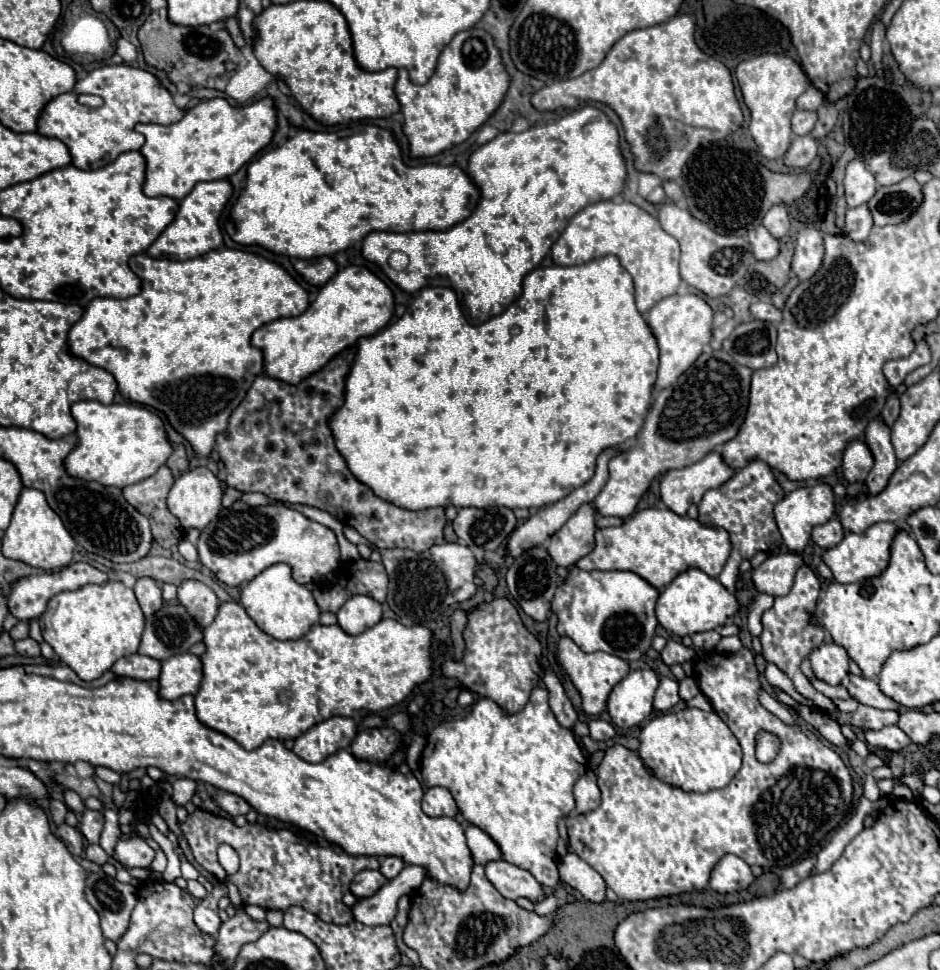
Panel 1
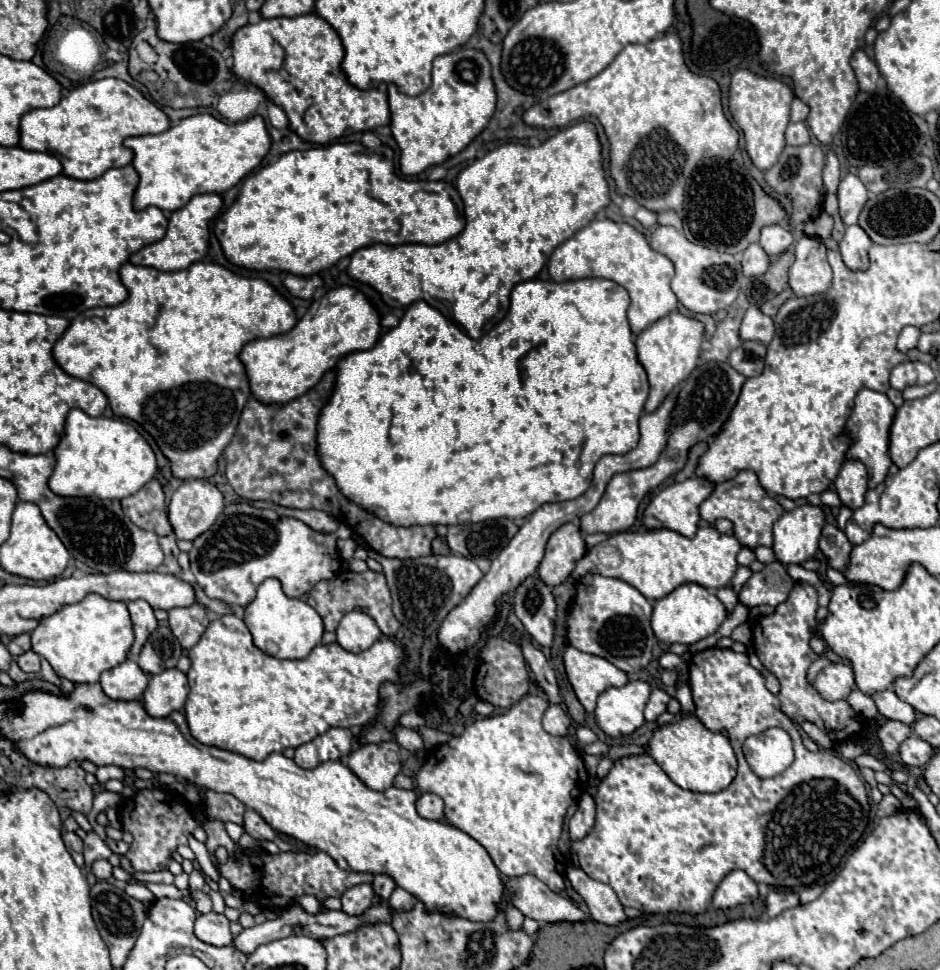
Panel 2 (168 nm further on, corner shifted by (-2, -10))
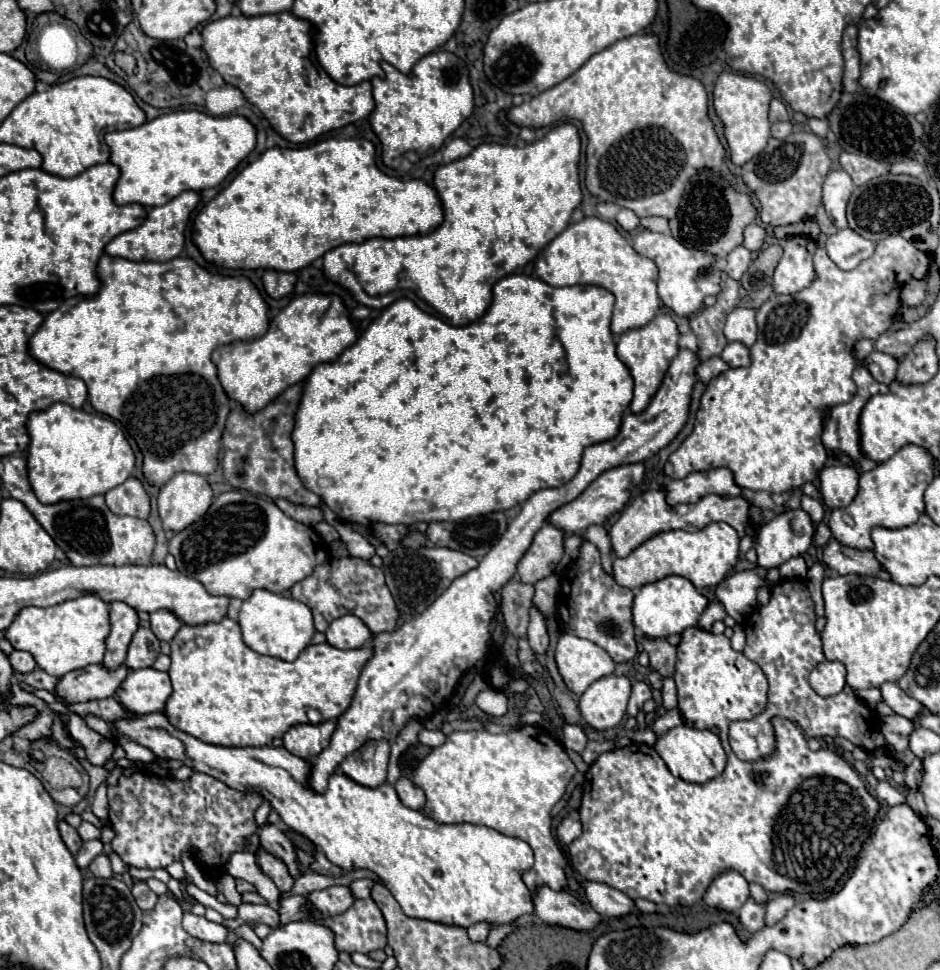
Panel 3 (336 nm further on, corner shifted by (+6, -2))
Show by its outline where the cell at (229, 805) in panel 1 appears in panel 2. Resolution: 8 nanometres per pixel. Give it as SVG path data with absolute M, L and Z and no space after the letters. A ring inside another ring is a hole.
M246 808L246 812L244 812L244 824L242 826L244 826L244 832L256 840L262 840L262 838L272 840L274 838L274 830L250 808Z

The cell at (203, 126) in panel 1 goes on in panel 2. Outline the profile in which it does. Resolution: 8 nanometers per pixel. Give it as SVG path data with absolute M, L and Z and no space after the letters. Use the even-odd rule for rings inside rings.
M196 114L180 120L162 134L132 136L124 144L134 150L132 166L140 174L134 208L144 210L146 206L156 206L164 212L174 212L186 206L196 194L222 194L236 186L268 154L270 134L264 118L258 114L236 124L218 120L212 114Z

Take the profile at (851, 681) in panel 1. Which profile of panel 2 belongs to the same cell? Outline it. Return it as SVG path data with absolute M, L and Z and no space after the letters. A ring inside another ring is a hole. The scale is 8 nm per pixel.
M882 690L882 692L876 692L870 696L878 708L878 714L882 714L884 718L890 718L890 720L900 720L904 724L912 724L916 720L916 710L902 702L894 690Z

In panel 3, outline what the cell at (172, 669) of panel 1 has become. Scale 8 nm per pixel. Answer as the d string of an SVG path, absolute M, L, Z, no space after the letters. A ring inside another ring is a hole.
M154 668L132 670L128 678L116 690L120 704L138 716L162 712L168 696L172 694L172 684L166 672Z

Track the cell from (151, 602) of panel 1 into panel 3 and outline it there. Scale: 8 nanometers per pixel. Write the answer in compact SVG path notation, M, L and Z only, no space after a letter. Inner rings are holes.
M124 602L110 604L110 634L106 638L106 654L102 666L108 670L116 670L116 666L124 664L128 644L138 628L138 614Z

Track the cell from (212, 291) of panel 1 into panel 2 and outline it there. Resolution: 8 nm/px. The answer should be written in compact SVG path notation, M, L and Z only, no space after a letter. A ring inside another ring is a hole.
M208 260L178 272L160 272L126 262L120 268L120 278L130 292L128 300L76 316L54 344L54 360L66 374L98 386L116 416L142 424L172 462L174 476L184 480L210 478L216 474L218 458L232 440L242 408L250 398L246 366L238 358L242 346L254 338L286 334L298 322L296 312L270 282L244 278Z

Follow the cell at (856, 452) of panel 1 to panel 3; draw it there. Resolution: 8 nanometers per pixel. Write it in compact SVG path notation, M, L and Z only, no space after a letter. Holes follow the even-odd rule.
M830 464L818 474L820 494L828 508L848 506L858 492L858 470L852 466Z

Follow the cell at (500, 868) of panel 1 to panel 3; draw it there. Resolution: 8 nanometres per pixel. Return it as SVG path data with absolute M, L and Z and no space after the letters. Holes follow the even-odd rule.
M542 886L540 892L534 896L534 910L550 926L572 928L580 932L588 932L596 928L602 916L592 910L588 902L574 898L568 892L554 892L548 886Z

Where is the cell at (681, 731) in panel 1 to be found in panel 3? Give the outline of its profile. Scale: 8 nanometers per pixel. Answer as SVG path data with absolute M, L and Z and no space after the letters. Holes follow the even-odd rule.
M684 724L672 728L666 736L656 740L656 752L666 762L670 772L690 784L704 784L724 772L726 766L726 752L720 744L720 738L710 730L696 730Z

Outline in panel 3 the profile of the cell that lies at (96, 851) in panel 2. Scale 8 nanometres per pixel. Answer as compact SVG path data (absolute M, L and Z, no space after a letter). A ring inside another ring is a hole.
M88 840L88 842L84 842L82 848L80 848L80 852L78 852L78 856L76 856L78 868L80 868L80 870L88 868L88 864L90 864L98 854L102 854L102 842L100 842L100 840Z

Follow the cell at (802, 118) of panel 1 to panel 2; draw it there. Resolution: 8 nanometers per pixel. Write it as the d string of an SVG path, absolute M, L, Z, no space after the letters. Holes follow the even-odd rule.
M790 122L786 130L786 144L788 146L804 146L810 142L810 130L802 122Z

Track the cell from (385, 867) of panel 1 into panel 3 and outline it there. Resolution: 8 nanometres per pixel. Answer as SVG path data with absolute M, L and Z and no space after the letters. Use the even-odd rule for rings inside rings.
M360 878L360 880L354 880L354 882L350 884L350 890L352 890L352 896L354 896L354 898L368 898L372 886L374 886L374 880L370 880L370 878Z

